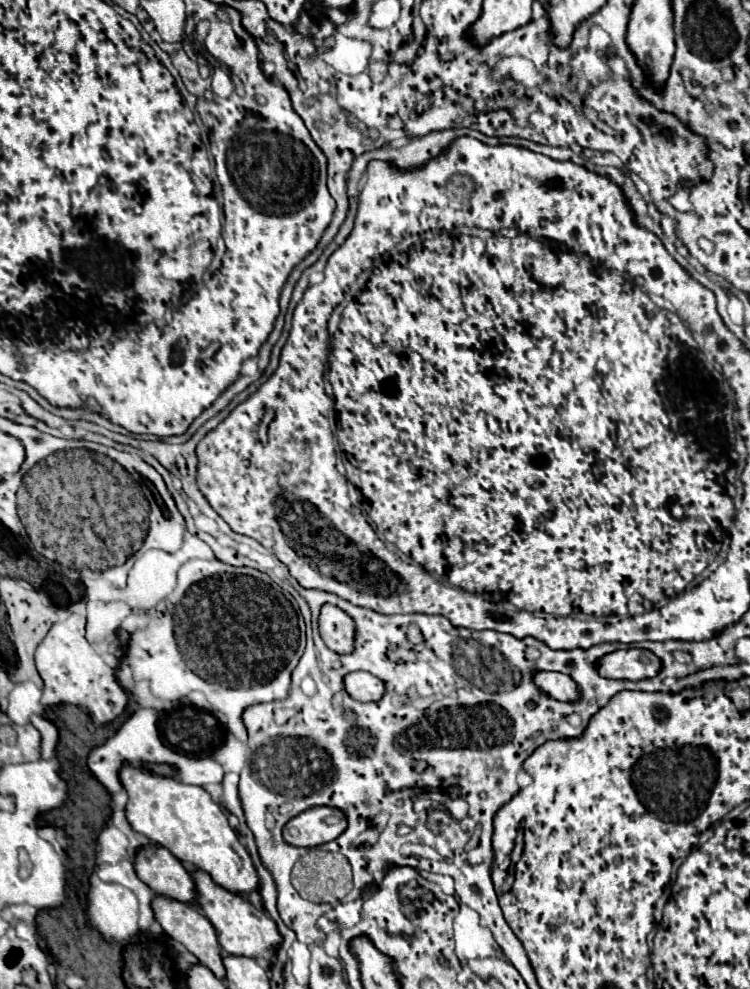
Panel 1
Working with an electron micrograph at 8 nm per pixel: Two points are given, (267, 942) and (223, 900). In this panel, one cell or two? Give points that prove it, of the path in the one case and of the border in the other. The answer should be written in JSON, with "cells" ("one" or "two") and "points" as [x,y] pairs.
{"cells":"one","points":[[264,945]]}

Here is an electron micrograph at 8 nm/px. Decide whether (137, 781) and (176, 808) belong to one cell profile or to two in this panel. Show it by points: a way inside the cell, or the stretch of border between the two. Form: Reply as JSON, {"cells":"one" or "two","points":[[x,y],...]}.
{"cells":"one","points":[[159,791]]}

